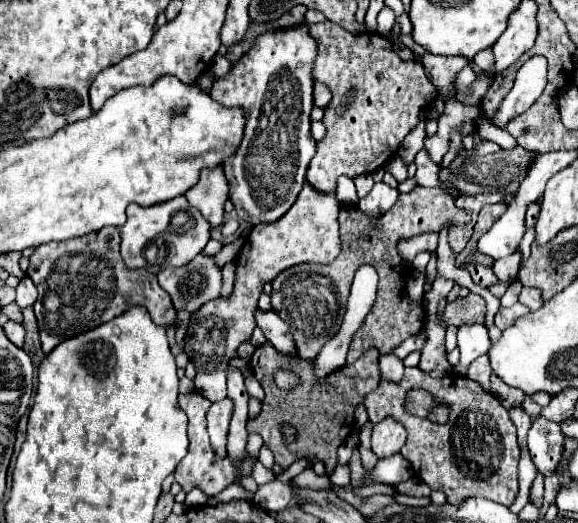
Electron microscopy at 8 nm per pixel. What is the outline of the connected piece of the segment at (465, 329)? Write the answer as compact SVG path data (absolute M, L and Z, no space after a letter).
M470 324L458 328L458 348L460 348L460 362L454 366L454 372L460 376L468 374L468 366L490 348L490 338L486 326Z

